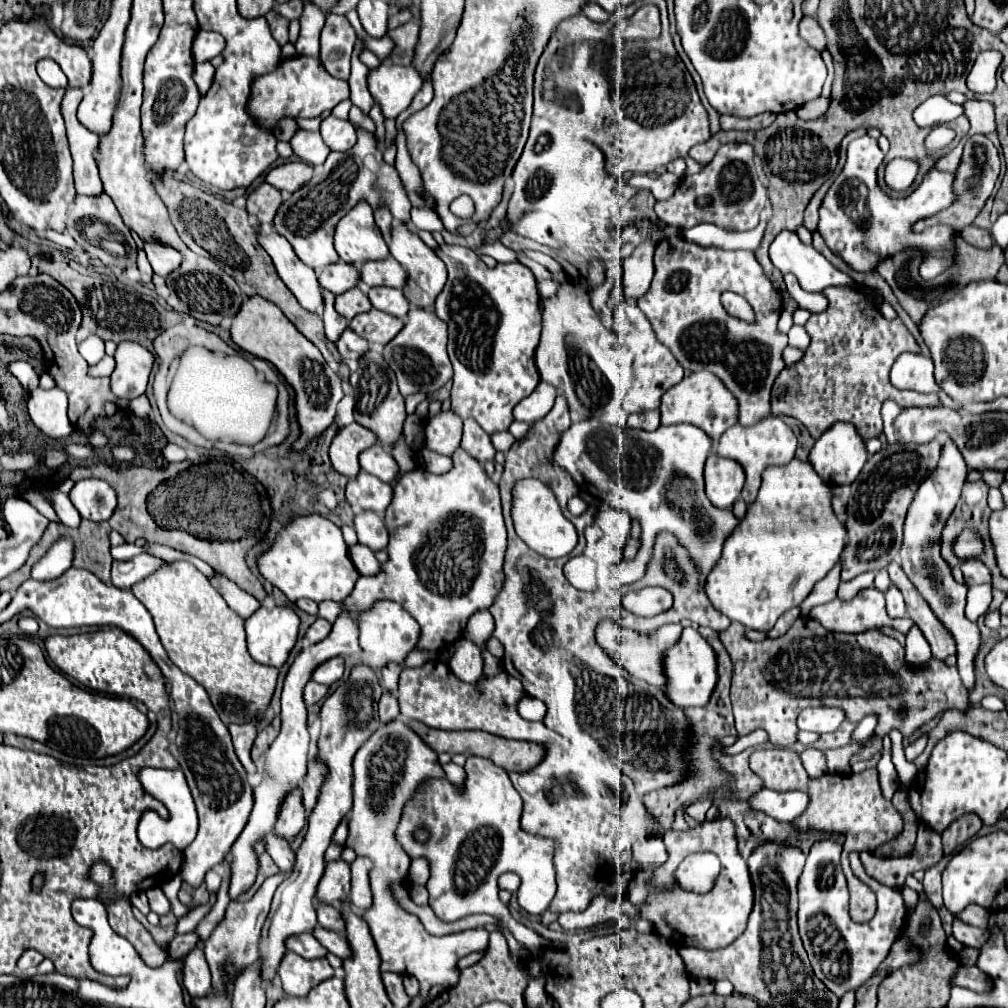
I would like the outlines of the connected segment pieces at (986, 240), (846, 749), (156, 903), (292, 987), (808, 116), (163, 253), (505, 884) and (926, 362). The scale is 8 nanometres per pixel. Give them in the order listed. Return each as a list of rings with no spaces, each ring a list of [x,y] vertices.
[[[965,228],[961,232],[963,240],[975,248],[991,248],[991,238],[985,230],[979,230],[979,228]]]
[[[850,741],[849,743],[852,744],[847,744],[846,746],[840,748],[828,749],[824,752],[827,768],[830,773],[846,773],[850,768],[851,756],[858,752],[863,746],[863,743],[855,741]]]
[[[153,886],[146,891],[149,906],[152,912],[159,916],[165,915],[170,911],[170,904],[159,886]]]
[[[287,952],[279,966],[279,978],[287,996],[307,996],[313,986],[333,976],[327,958],[305,960],[295,952]]]
[[[819,96],[819,98],[803,104],[803,106],[797,108],[795,112],[797,112],[797,116],[803,118],[803,120],[815,120],[815,118],[821,118],[821,116],[827,112],[829,102],[831,102],[829,96]]]
[[[145,242],[145,252],[151,262],[151,268],[159,276],[169,276],[175,268],[179,268],[183,256],[179,250],[171,250],[171,246],[159,246],[157,242]]]
[[[505,872],[505,874],[499,876],[499,888],[501,888],[501,890],[515,892],[515,890],[519,888],[519,884],[521,884],[521,880],[519,880],[519,876],[513,874],[513,872]]]
[[[903,352],[891,370],[891,384],[923,394],[937,394],[939,386],[933,378],[933,362],[921,354]]]

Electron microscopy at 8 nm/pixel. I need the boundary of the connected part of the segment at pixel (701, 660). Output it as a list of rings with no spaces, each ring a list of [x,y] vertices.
[[[685,628],[681,634],[681,640],[665,654],[665,674],[669,678],[667,696],[671,698],[671,702],[675,702],[677,706],[683,706],[683,708],[705,706],[711,698],[711,690],[715,690],[715,682],[719,680],[715,650],[711,648],[711,644],[705,638],[701,638],[701,634],[697,630]]]

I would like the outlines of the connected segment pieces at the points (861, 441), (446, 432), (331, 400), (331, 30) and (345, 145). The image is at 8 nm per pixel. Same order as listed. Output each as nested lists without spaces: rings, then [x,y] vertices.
[[[835,422],[829,430],[823,432],[823,436],[811,448],[809,462],[825,482],[833,486],[849,486],[851,482],[855,482],[855,478],[867,462],[865,438],[855,430],[851,422]]]
[[[441,410],[437,416],[425,422],[427,448],[443,456],[451,456],[461,444],[461,428],[463,420],[453,410]]]
[[[251,296],[243,302],[239,308],[239,314],[231,320],[229,328],[231,340],[245,352],[259,356],[263,360],[269,360],[275,364],[275,368],[283,374],[283,378],[293,386],[295,390],[295,404],[297,404],[297,416],[301,424],[301,438],[295,442],[295,450],[303,450],[317,434],[321,434],[325,428],[331,426],[337,404],[343,398],[343,388],[339,376],[327,366],[317,346],[313,346],[287,318],[285,314],[267,298],[263,296]]]
[[[329,14],[321,32],[321,60],[331,76],[341,80],[349,78],[351,52],[357,36],[345,16]]]
[[[329,114],[323,122],[321,122],[321,128],[319,128],[321,136],[323,136],[323,142],[331,148],[331,150],[337,150],[337,152],[345,152],[349,150],[353,144],[355,144],[355,128],[349,120],[341,120],[341,118],[335,118],[333,114]]]

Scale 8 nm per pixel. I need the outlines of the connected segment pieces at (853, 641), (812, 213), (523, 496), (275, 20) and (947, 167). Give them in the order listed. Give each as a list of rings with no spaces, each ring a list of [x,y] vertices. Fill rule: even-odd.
[[[799,618],[793,628],[781,638],[767,638],[763,642],[753,642],[745,638],[745,628],[739,622],[731,622],[731,626],[719,632],[719,638],[733,660],[733,686],[731,686],[731,702],[735,714],[735,728],[739,736],[753,732],[755,728],[763,728],[769,734],[769,742],[773,746],[793,746],[797,716],[805,706],[839,706],[847,712],[851,722],[859,722],[869,714],[877,716],[877,728],[874,735],[883,738],[891,730],[899,730],[903,736],[913,736],[919,728],[931,722],[937,714],[957,708],[965,712],[969,708],[969,698],[965,704],[965,686],[959,678],[955,666],[947,666],[945,662],[931,660],[921,670],[911,670],[903,660],[903,646],[885,636],[881,630],[867,630],[861,634],[841,634],[829,632],[817,624],[817,630],[809,628],[807,618]],[[899,706],[907,706],[905,718],[899,718]]]
[[[821,188],[809,202],[807,210],[805,210],[805,228],[809,232],[815,232],[817,230],[817,222],[819,222],[819,206],[823,202],[823,196],[825,196],[825,188]]]
[[[529,478],[517,482],[512,495],[515,530],[525,540],[525,544],[547,558],[569,555],[577,544],[577,531],[575,526],[563,516],[552,490],[537,478]]]
[[[275,10],[267,12],[265,18],[267,18],[269,26],[271,26],[271,34],[273,34],[273,38],[279,42],[279,46],[285,46],[287,40],[289,40],[289,36],[287,36],[287,26],[289,26],[289,22],[285,22],[279,14],[275,14]]]
[[[961,142],[957,148],[953,148],[949,154],[941,156],[941,158],[935,162],[935,168],[937,168],[937,170],[945,170],[945,172],[955,172],[957,166],[959,166],[959,162],[961,162],[961,152],[963,152],[963,142]]]

